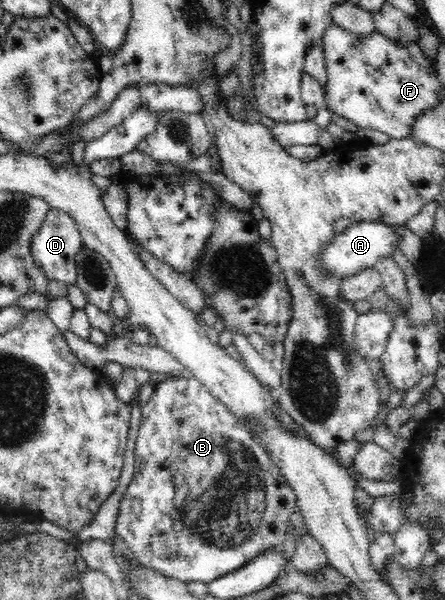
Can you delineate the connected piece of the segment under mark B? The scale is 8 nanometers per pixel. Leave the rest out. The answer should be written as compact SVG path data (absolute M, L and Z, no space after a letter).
M194 376L168 377L157 385L150 400L141 406L135 471L120 502L116 534L126 541L142 567L186 584L192 580L211 583L266 550L283 550L290 515L297 511L297 496L258 441L260 429L250 419L236 419Z

